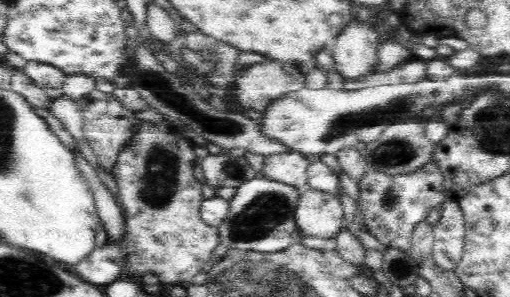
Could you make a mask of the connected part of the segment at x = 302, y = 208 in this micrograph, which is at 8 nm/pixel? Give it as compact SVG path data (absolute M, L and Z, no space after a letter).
M313 188L302 190L294 216L299 232L314 238L335 238L345 221L345 211L336 193Z

